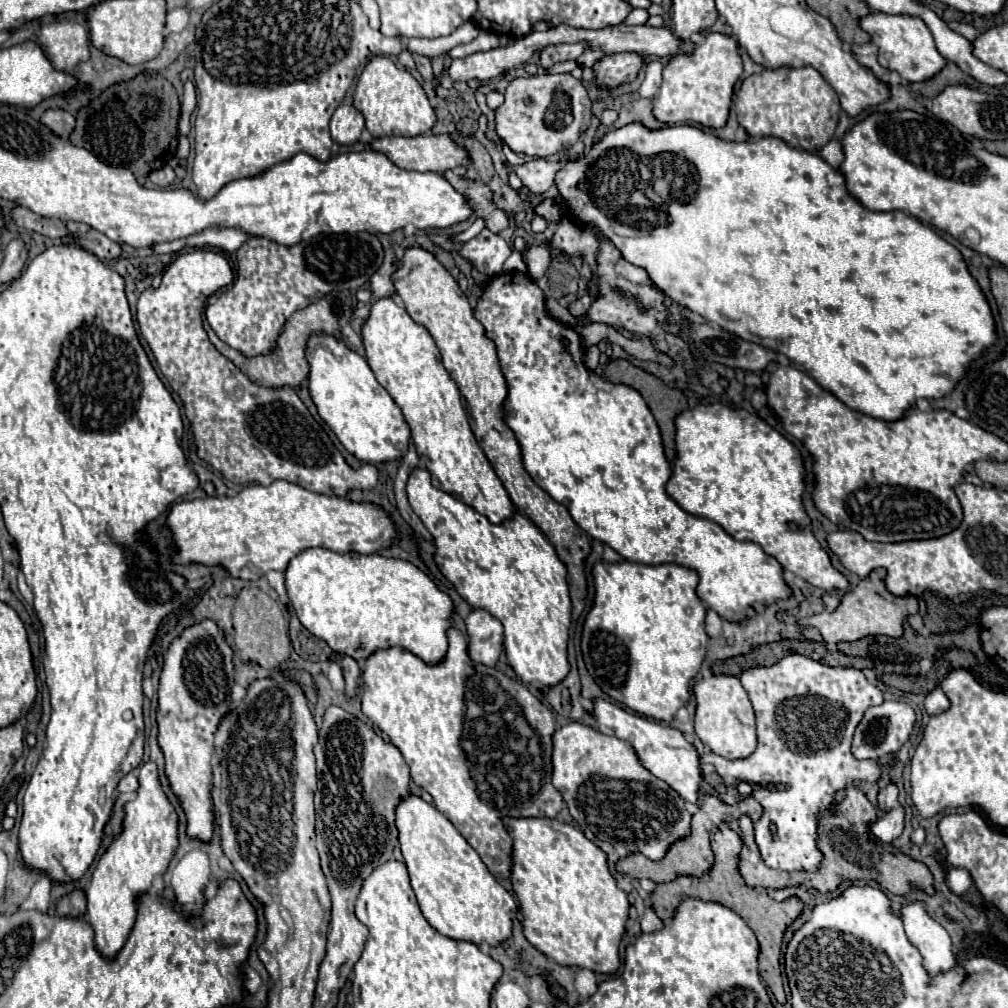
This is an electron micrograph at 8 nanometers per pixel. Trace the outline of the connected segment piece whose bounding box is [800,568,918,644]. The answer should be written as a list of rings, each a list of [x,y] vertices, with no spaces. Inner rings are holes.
[[[876,568],[868,578],[864,578],[852,592],[844,594],[840,606],[836,610],[826,608],[824,612],[810,616],[810,618],[802,618],[800,624],[802,626],[812,626],[818,628],[824,642],[826,644],[838,644],[838,642],[854,642],[860,640],[864,636],[890,636],[890,638],[900,638],[904,628],[904,620],[910,614],[918,614],[918,600],[914,596],[894,596],[886,590],[884,584],[886,578],[886,570],[884,568]]]

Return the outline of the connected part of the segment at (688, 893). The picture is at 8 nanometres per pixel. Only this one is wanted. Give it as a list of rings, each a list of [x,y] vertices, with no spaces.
[[[726,828],[726,830],[714,832],[712,834],[712,850],[714,850],[716,862],[706,876],[702,876],[702,878],[678,876],[672,882],[658,884],[656,892],[652,894],[652,908],[658,914],[658,918],[664,922],[670,922],[674,918],[676,908],[680,906],[680,902],[684,898],[698,898],[698,900],[706,900],[706,902],[716,902],[716,904],[722,904],[722,906],[734,910],[756,932],[756,938],[760,942],[760,976],[762,976],[762,980],[768,984],[774,998],[780,1004],[786,1004],[786,994],[784,994],[782,974],[780,974],[780,946],[782,946],[782,936],[784,936],[786,928],[802,914],[804,904],[798,898],[788,898],[786,902],[776,902],[766,894],[766,890],[760,892],[752,886],[746,886],[744,878],[738,872],[742,838],[738,836],[738,856],[736,856],[736,832],[734,830]]]

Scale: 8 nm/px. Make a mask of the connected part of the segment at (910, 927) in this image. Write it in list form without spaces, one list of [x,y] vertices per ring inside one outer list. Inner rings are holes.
[[[914,902],[904,906],[902,920],[910,942],[924,956],[924,966],[930,974],[940,974],[956,966],[948,932],[928,916],[924,904]]]

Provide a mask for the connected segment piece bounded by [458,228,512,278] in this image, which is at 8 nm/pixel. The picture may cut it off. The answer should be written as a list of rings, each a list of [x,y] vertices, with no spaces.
[[[484,228],[476,238],[466,242],[458,250],[458,254],[462,258],[466,258],[478,272],[482,272],[490,278],[496,276],[498,272],[502,272],[502,264],[510,256],[510,252],[512,250],[506,244],[506,240],[500,238],[498,234],[490,232],[488,228]]]

